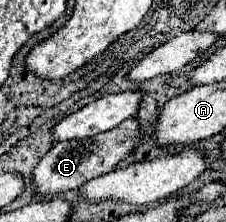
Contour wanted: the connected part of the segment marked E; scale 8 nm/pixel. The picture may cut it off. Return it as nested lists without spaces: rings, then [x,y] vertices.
[[[126,119],[118,127],[80,141],[56,143],[32,169],[32,191],[34,195],[58,195],[72,189],[78,189],[82,183],[100,177],[116,169],[116,163],[122,161],[138,143],[138,121]]]

